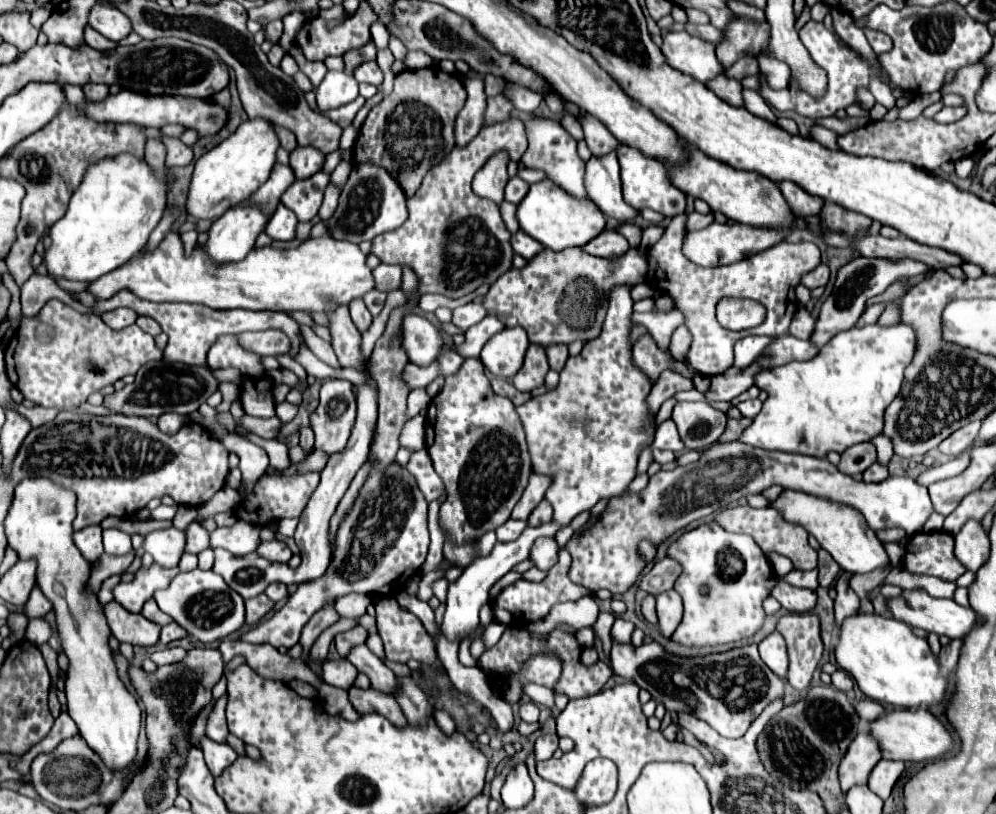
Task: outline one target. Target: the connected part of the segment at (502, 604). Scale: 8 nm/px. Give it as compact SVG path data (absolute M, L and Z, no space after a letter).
M561 549L561 555L559 555L559 561L547 571L547 577L539 583L531 583L531 581L517 581L513 585L509 585L507 589L503 589L495 603L493 603L493 619L499 621L499 623L505 623L509 627L527 627L529 623L537 621L537 619L543 619L551 607L555 603L565 603L565 601L577 601L585 595L593 597L593 591L587 591L585 587L581 585L575 585L567 573L569 573L569 565L571 565L571 559L569 559L569 553L565 549Z

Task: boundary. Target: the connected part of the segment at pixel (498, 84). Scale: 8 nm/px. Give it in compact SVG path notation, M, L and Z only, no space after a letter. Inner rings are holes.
M486 75L484 83L487 97L501 93L506 85L506 81L503 78L495 77L494 75Z

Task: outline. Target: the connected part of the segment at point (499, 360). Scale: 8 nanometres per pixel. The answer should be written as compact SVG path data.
M523 327L503 329L493 335L481 351L481 361L485 369L499 379L511 379L523 365L529 339Z

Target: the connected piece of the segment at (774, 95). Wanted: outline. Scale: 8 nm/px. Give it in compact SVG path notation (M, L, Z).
M759 73L759 89L757 93L771 105L775 107L777 111L793 111L793 97L789 93L789 87L787 89L769 89L769 85L765 85L765 75Z

